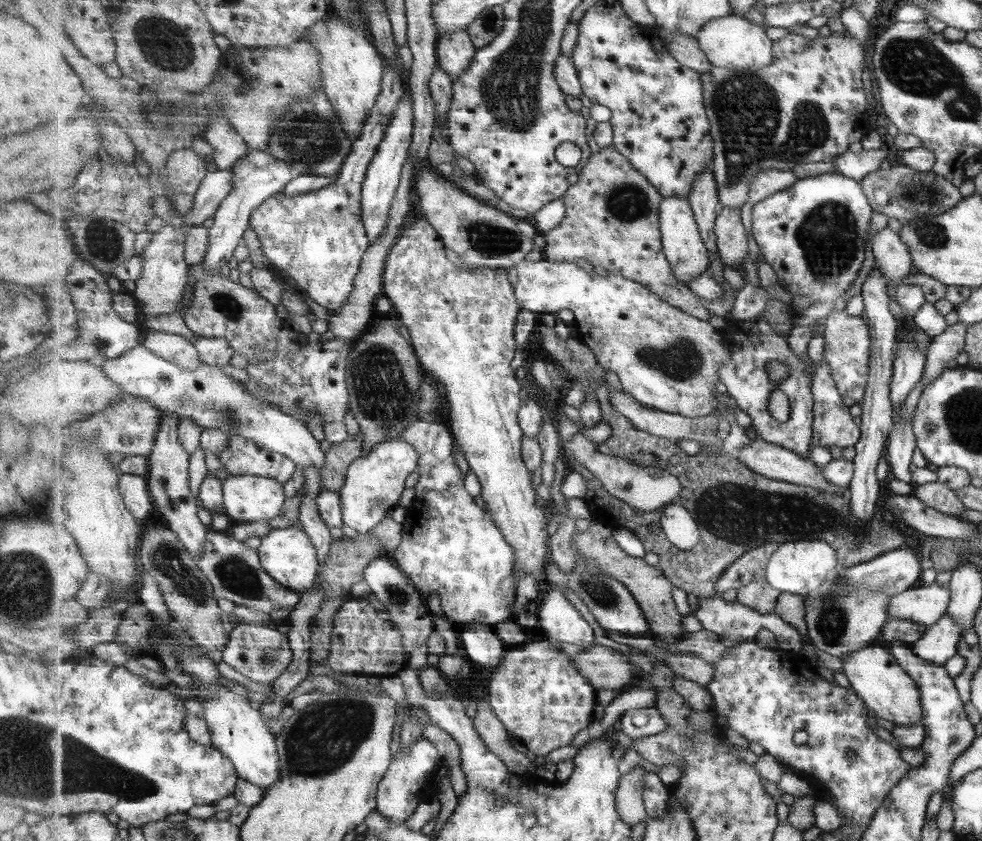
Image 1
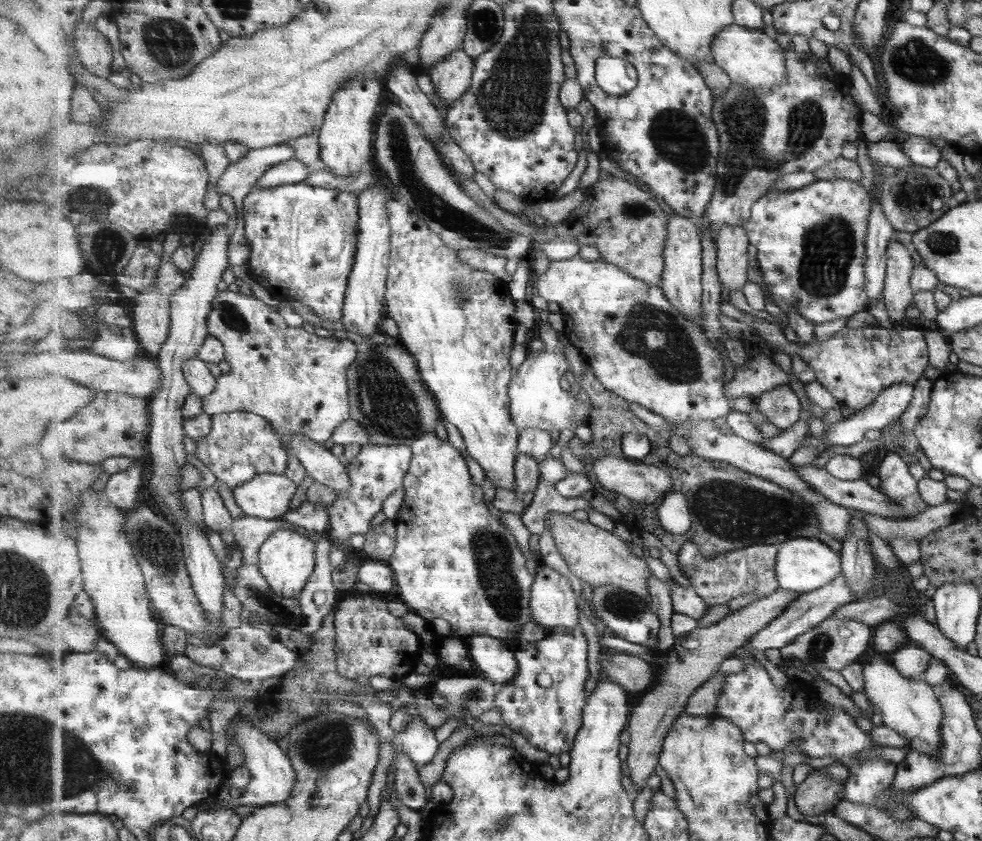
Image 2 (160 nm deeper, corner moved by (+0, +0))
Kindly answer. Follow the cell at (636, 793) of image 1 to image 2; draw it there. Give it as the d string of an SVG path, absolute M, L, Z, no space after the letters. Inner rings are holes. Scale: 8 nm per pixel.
M777 590L770 596L758 598L755 602L747 604L743 610L733 615L728 614L709 628L695 628L677 639L677 644L668 652L668 667L663 673L661 682L653 685L645 692L640 702L634 704L630 716L627 730L631 734L631 741L626 773L635 785L636 794L647 787L647 778L660 765L660 756L667 735L677 719L686 711L689 698L695 694L695 690L709 681L725 660L734 656L735 649L742 649L753 635L767 628L773 620L787 611L799 599L799 596L795 592Z

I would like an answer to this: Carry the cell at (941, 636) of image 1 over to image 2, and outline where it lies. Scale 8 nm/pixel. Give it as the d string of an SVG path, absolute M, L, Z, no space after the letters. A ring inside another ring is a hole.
M911 641L892 653L890 662L903 678L918 680L921 679L921 673L925 670L929 657L932 656L926 650Z

